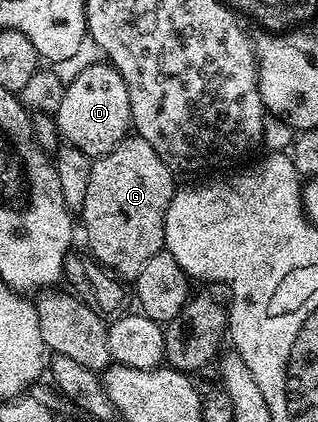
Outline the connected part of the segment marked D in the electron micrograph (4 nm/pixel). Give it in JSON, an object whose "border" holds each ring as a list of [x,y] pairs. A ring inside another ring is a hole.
{"border":[[[110,62],[92,63],[64,86],[61,105],[55,110],[54,118],[60,136],[91,160],[109,153],[120,141],[128,138],[132,130],[129,93],[123,83],[123,74]]]}

